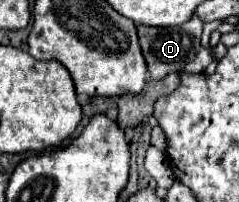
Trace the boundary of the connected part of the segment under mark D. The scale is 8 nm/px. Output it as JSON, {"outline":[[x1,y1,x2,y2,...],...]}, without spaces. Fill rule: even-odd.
{"outline":[[191,17,185,25,171,27,171,29,161,29,161,27,145,27,137,25,137,35,139,35,139,45,143,51,143,57,147,61,147,71,153,79,163,79,171,71,183,71,183,67,193,61,201,47,201,33,203,33,203,23,197,17]]}

